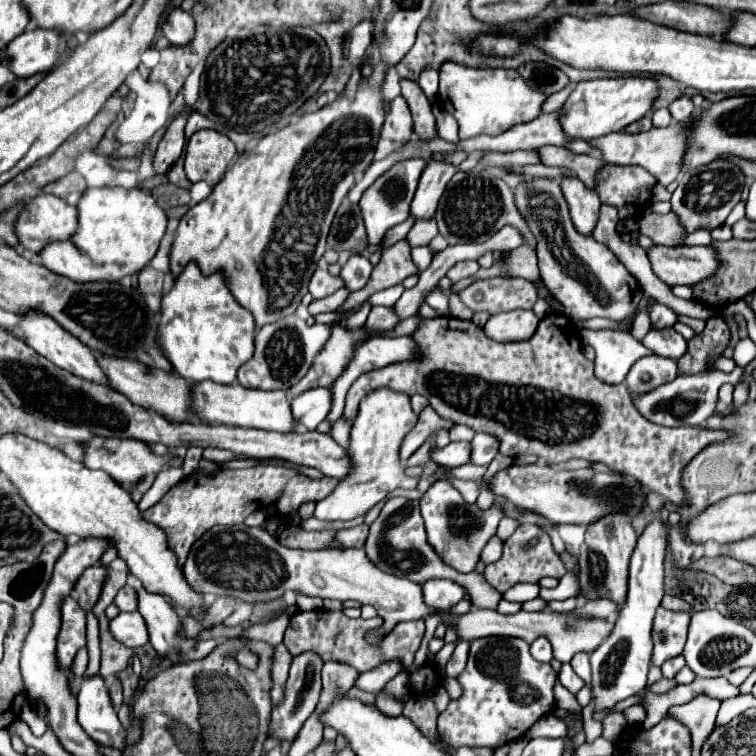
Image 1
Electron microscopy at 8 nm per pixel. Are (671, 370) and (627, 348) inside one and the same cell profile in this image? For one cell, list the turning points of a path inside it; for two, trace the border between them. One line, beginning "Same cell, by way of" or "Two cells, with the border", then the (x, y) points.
Two cells, with the border (625, 382), (626, 377), (628, 376), (630, 369), (632, 368), (632, 365), (635, 365), (642, 357), (647, 357), (653, 354)

